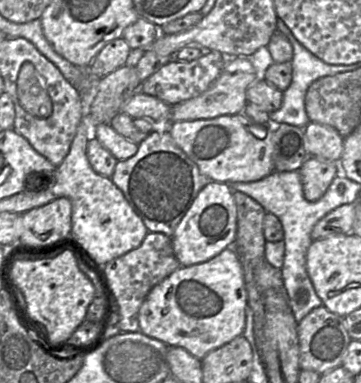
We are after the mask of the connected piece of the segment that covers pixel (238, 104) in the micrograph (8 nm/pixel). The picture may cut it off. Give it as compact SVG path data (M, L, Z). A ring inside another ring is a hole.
M228 58L219 77L202 94L187 101L171 106L169 123L179 121L193 121L213 119L223 115L243 113L247 105L247 88L258 80L258 76L251 62L244 58Z

